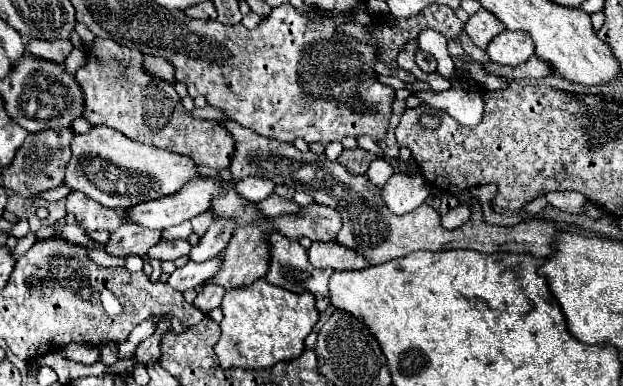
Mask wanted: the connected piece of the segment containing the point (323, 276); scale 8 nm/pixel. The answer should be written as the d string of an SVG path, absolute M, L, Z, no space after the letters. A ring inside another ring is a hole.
M272 231L270 239L270 267L266 273L266 281L278 287L284 287L292 293L308 291L316 299L328 297L328 279L332 271L318 271L310 267L306 249L294 241L284 237L278 231Z

